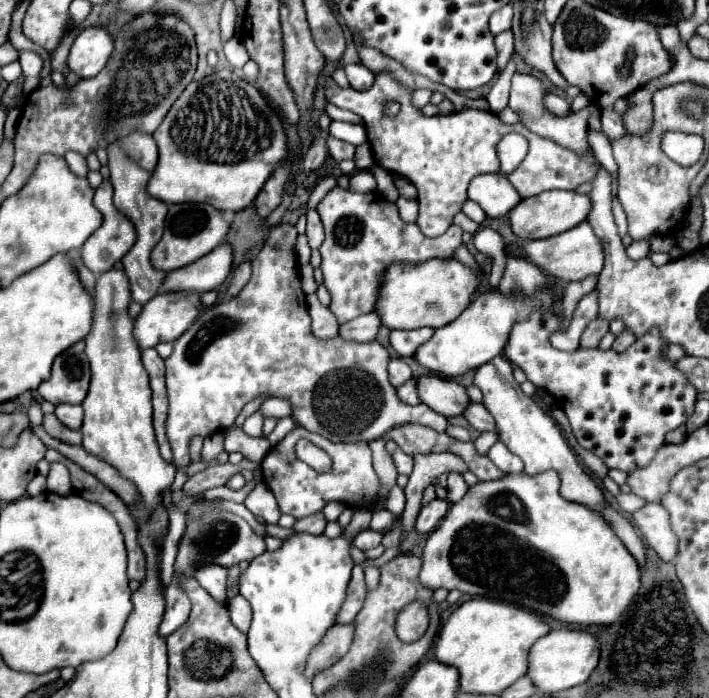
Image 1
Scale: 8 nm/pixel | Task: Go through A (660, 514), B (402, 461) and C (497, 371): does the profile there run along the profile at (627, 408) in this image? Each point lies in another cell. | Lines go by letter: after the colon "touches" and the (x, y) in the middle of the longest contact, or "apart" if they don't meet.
A: apart
B: apart
C: touches (509, 360)

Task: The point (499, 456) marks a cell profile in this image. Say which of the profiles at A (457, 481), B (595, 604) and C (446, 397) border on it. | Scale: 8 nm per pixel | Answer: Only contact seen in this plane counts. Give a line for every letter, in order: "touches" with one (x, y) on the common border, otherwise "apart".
A: apart
B: touches (514, 472)
C: apart

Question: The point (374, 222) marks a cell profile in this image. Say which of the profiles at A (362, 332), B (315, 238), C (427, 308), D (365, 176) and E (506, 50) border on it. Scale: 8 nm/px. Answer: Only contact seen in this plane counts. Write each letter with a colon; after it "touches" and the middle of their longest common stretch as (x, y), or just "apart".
A: touches (356, 317)
B: touches (322, 227)
C: touches (404, 262)
D: touches (360, 191)
E: apart

